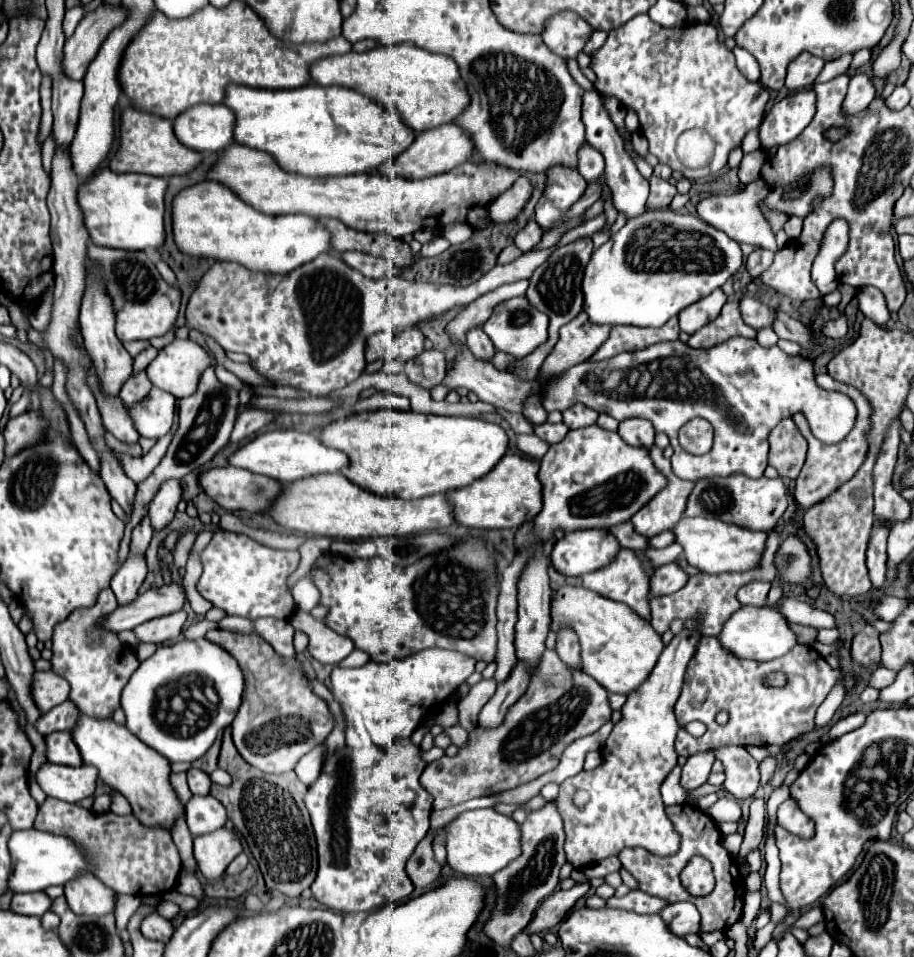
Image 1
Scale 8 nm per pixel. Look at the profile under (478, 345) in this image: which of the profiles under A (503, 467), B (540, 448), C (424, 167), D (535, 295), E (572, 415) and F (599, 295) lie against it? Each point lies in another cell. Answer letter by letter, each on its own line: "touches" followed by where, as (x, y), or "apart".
A: apart
B: apart
C: apart
D: apart
E: apart
F: apart

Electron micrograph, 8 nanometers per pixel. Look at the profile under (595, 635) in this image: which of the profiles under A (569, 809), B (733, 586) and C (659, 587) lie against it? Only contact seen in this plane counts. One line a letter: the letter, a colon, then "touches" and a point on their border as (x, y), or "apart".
A: touches (650, 672)
B: touches (654, 628)
C: apart

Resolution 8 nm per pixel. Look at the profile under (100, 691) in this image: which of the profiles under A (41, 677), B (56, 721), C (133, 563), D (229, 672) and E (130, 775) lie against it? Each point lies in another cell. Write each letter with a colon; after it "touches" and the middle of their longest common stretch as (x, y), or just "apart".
A: touches (65, 679)
B: touches (75, 705)
C: touches (114, 596)
D: touches (126, 684)
E: touches (96, 718)

